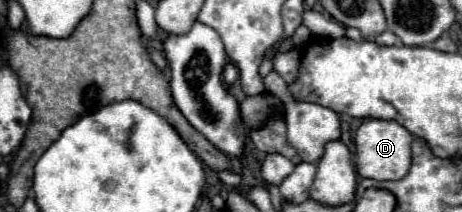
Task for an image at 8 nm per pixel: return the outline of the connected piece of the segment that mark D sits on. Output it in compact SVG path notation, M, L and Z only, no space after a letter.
M366 119L354 137L356 143L356 171L360 177L370 177L376 181L390 181L390 179L402 179L412 165L412 155L410 155L410 145L412 145L412 135L408 129L398 125L396 121L384 121L384 119Z

